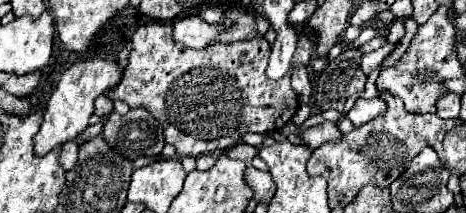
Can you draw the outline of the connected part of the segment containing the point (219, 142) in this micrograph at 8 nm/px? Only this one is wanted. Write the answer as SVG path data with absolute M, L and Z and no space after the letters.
M150 22L138 26L130 42L132 52L128 56L124 76L120 84L110 88L106 94L112 100L124 100L130 108L146 108L162 124L166 142L176 148L176 154L180 158L216 154L242 142L242 136L248 132L274 132L274 128L280 130L284 124L288 124L300 106L298 94L290 86L290 74L296 66L310 66L314 54L312 34L300 34L288 74L280 80L272 80L266 76L266 64L272 46L264 36L256 36L254 40L246 42L212 44L204 50L194 50L174 42L170 22Z

